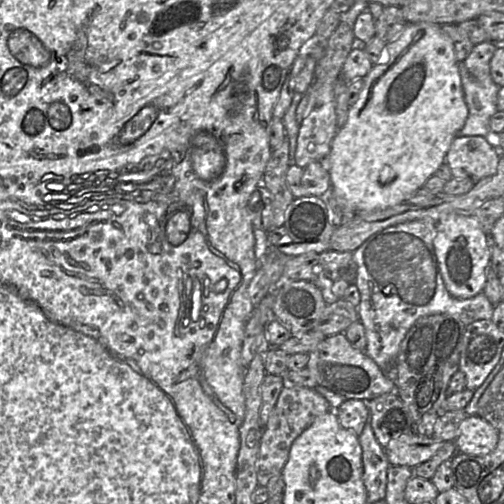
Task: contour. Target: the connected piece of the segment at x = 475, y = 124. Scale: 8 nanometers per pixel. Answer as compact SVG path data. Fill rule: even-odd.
M464 61L458 62L458 69L468 107L468 117L457 136L487 137L490 134L490 118L498 111L497 97L500 87L494 83L491 75L484 79L473 77Z

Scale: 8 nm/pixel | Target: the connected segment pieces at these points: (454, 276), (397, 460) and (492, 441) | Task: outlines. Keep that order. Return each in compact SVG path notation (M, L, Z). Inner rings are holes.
M452 213L441 217L437 221L437 234L433 241L434 251L438 261L441 276L448 292L459 299L472 298L482 293L486 279L488 265L491 264L491 241L484 232L478 220L470 213Z
M407 433L389 441L385 453L391 466L407 466L412 469L429 460L446 441Z
M469 415L459 425L454 444L460 453L484 456L498 443L498 431L478 415Z

